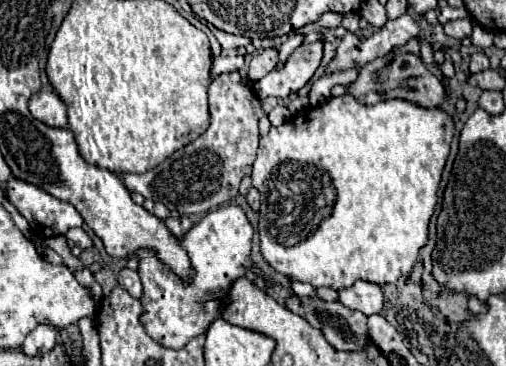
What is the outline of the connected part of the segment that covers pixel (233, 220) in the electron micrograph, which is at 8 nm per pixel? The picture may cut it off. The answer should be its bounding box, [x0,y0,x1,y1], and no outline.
[139,205,271,349]

